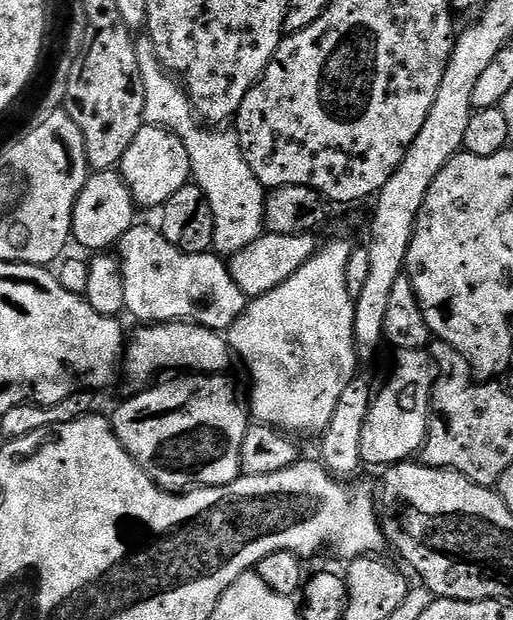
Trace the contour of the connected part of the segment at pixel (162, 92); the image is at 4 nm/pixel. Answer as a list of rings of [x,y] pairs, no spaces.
[[[140,36],[135,42],[135,50],[145,91],[144,122],[176,133],[181,143],[185,143],[185,151],[189,151],[194,184],[205,191],[205,199],[209,199],[209,207],[213,207],[214,252],[220,255],[240,253],[265,232],[267,193],[262,183],[253,175],[249,163],[245,163],[238,136],[231,131],[222,133],[224,130],[219,127],[204,127],[200,124],[195,110],[191,108],[191,98],[186,89],[156,59],[150,37]]]

